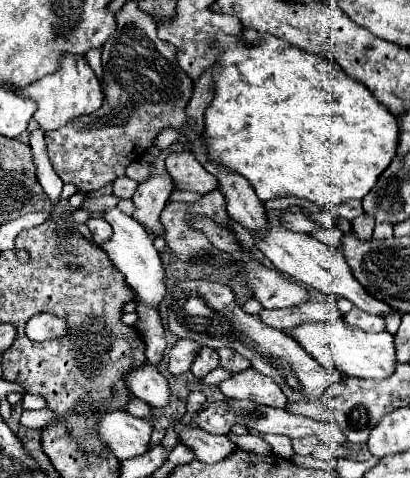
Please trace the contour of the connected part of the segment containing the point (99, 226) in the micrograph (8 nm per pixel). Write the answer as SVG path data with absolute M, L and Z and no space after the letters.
M92 217L86 225L88 225L96 245L104 245L112 237L112 227L104 217Z

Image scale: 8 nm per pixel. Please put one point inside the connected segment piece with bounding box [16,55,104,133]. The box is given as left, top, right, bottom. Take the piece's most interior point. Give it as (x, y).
(73, 91)

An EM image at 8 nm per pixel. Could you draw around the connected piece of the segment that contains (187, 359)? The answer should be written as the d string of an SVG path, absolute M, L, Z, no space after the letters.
M178 339L178 343L172 347L170 351L170 363L168 369L172 375L182 375L186 371L190 371L198 349L202 349L202 345L198 345L198 341L190 341L190 339Z

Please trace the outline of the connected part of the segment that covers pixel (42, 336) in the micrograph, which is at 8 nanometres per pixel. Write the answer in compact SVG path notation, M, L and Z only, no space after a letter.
M40 313L28 319L26 327L26 337L32 341L46 341L46 339L54 339L58 335L62 335L66 331L66 323L64 319L56 317L56 315L48 315L48 313Z

